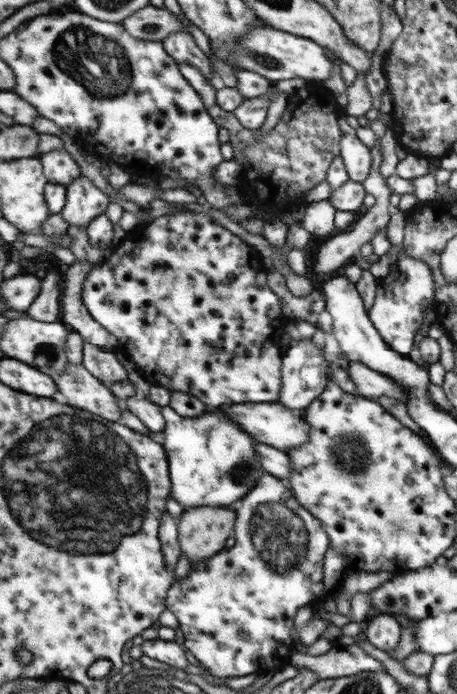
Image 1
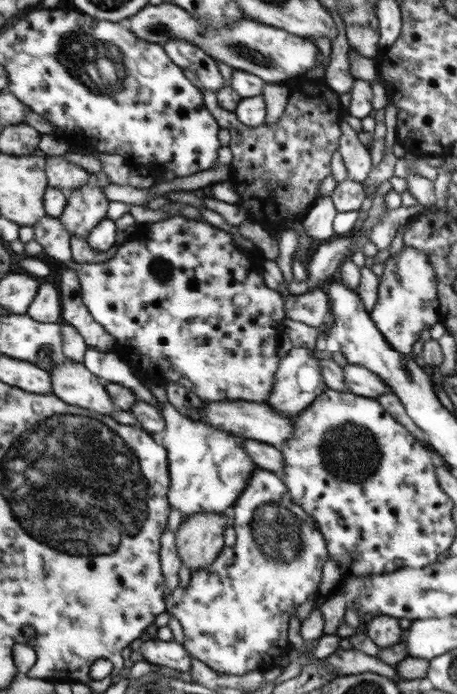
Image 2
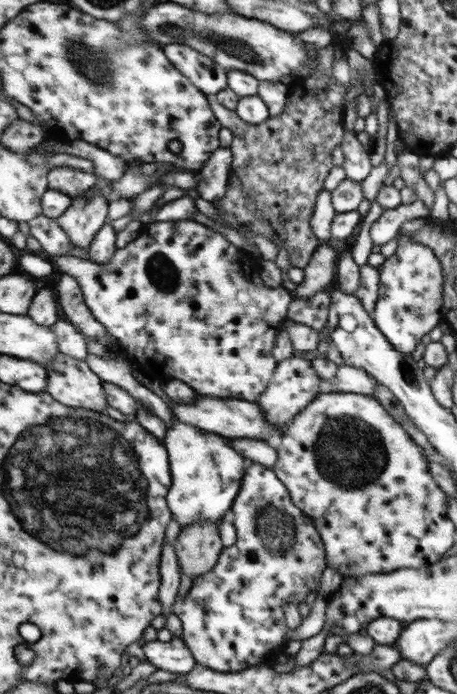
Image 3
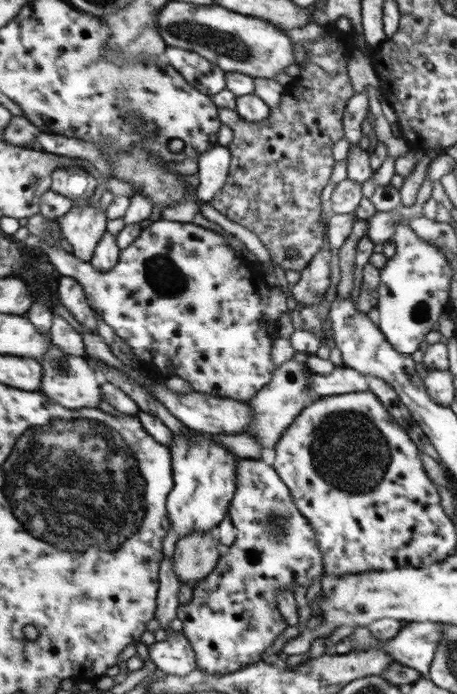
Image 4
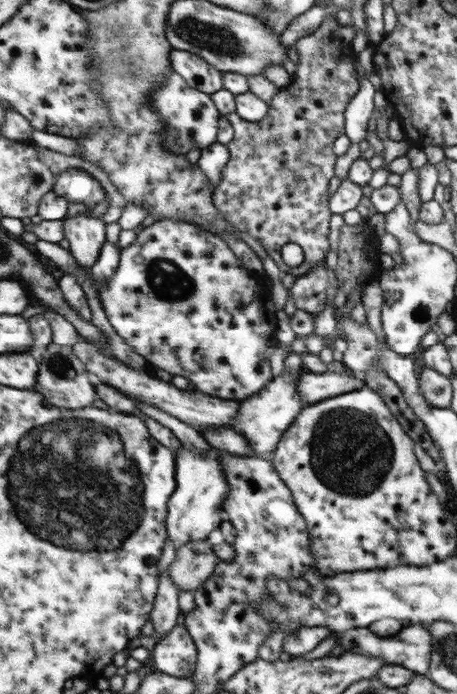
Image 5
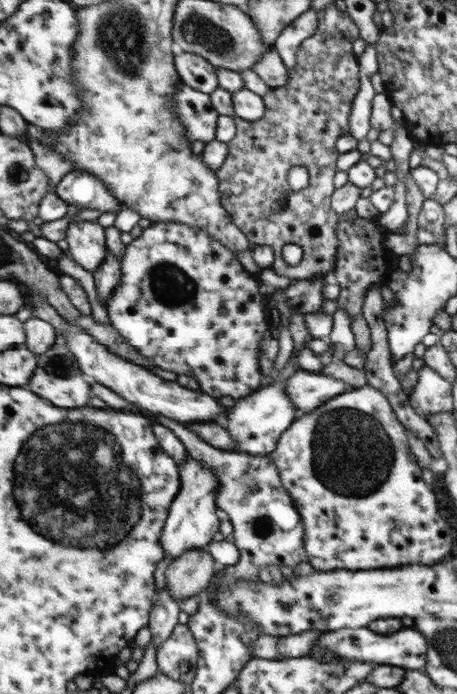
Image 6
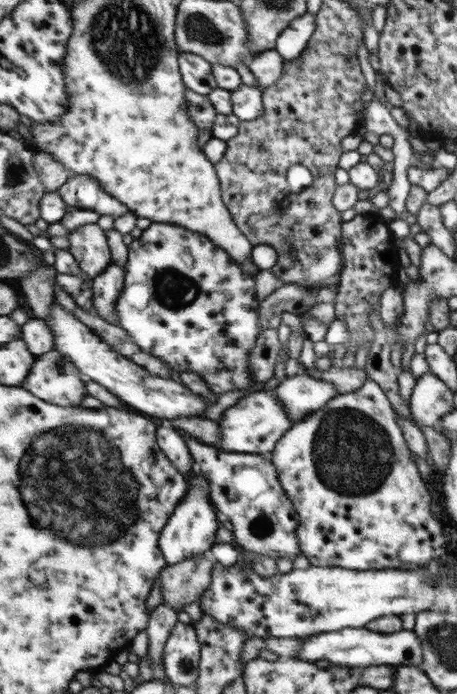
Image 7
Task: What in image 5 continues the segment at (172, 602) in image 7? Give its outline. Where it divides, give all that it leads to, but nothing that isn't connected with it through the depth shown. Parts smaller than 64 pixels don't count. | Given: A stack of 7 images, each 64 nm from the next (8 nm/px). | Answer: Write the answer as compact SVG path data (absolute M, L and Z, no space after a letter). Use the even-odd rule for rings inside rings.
M208 539L192 541L176 550L175 559L168 568L169 578L181 591L194 592L210 579L218 564L220 564L219 556L216 556L214 546Z

